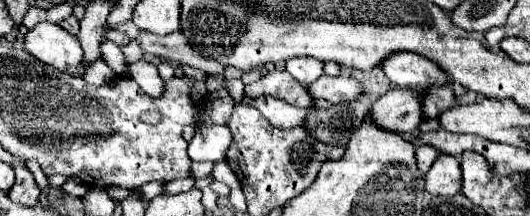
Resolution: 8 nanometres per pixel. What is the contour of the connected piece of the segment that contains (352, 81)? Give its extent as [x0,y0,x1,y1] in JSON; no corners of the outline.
[308,76,362,104]

